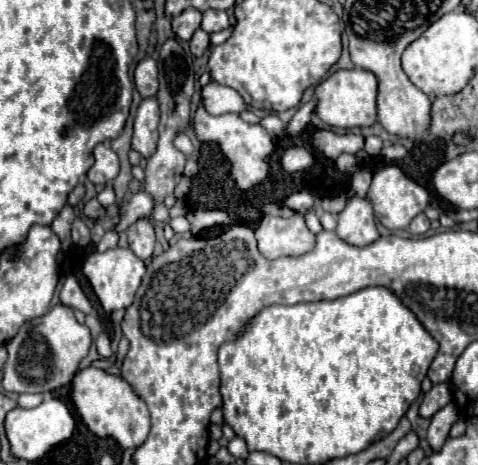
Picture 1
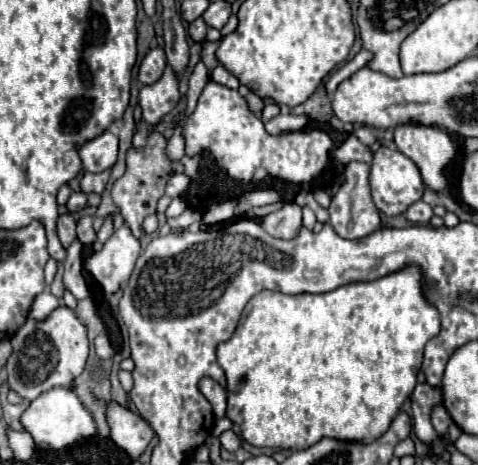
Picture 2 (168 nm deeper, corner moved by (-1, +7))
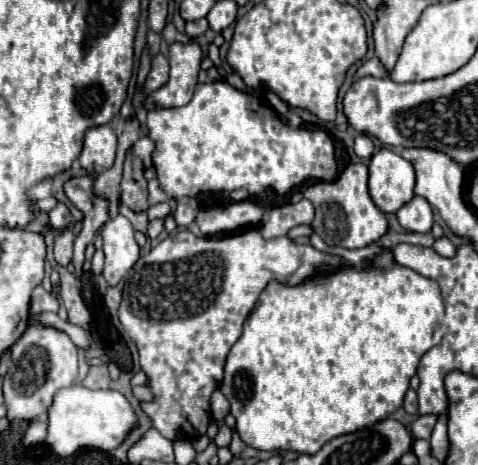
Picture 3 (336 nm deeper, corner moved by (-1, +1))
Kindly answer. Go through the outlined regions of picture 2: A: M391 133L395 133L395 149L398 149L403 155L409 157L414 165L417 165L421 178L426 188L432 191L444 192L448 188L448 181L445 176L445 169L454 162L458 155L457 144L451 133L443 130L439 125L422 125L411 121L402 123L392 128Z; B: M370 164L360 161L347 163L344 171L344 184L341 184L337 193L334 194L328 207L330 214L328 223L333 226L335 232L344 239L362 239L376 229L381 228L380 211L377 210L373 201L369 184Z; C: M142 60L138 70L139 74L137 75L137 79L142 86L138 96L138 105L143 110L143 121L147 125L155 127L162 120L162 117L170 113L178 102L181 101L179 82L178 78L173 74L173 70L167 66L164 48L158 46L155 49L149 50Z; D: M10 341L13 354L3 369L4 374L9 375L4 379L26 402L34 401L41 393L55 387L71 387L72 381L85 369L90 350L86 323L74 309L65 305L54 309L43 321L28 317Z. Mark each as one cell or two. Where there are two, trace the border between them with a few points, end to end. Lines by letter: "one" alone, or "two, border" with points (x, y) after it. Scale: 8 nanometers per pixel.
A: one
B: one
C: two, border (166, 65), (162, 74), (155, 82), (142, 86)
D: one

